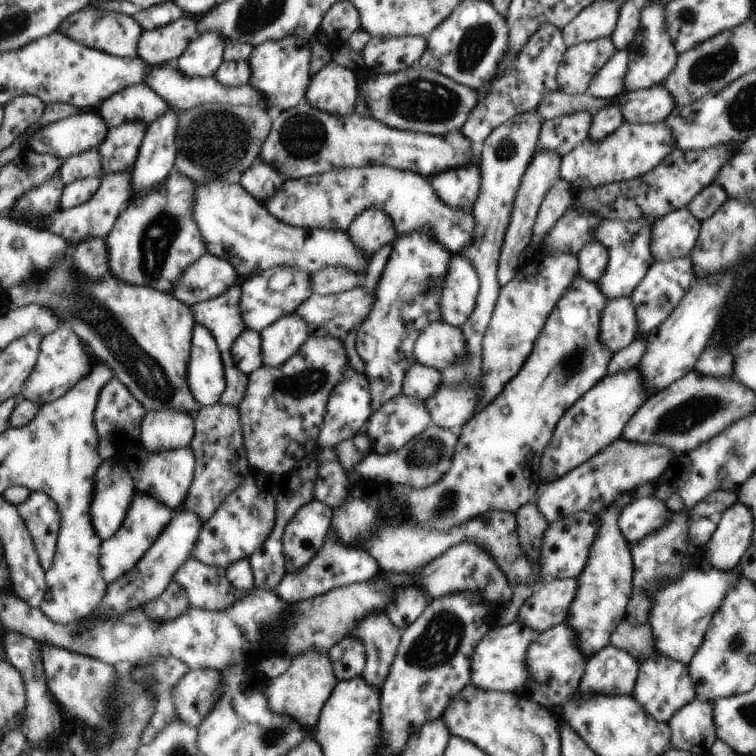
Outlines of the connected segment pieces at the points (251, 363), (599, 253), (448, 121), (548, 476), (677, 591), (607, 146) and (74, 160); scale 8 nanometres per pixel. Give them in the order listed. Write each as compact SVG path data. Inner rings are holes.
M244 329L232 343L231 355L238 370L249 375L263 365L261 334L252 329Z
M592 239L576 255L579 260L578 274L586 277L586 280L597 284L600 277L605 273L609 263L609 252L607 248Z
M418 64L395 73L374 73L366 69L358 81L359 94L372 110L372 117L403 131L443 135L460 131L477 105L477 92L449 76Z
M639 368L608 375L599 380L568 408L568 412L558 422L544 454L540 454L538 473L542 482L558 480L579 464L602 452L613 440L620 438L623 434L622 426L626 426L645 400Z
M707 561L701 566L692 566L677 581L669 584L653 596L653 610L649 624L656 638L656 652L688 666L694 654L703 643L707 628L714 613L720 608L726 593L742 577L742 568L727 573L716 570Z
M665 121L657 123L622 123L603 141L586 139L561 158L560 178L567 180L573 191L608 183L631 181L644 176L677 148L672 129Z
M90 149L67 158L57 175L65 187L80 179L88 177L100 178L101 170L99 152L97 149Z

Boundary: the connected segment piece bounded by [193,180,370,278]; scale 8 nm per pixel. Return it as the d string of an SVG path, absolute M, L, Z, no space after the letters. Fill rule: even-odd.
M212 180L195 186L193 217L207 252L230 261L244 278L278 266L296 267L310 274L340 265L364 274L370 260L354 246L347 231L293 227L270 216L270 212L256 198L252 198L239 182Z

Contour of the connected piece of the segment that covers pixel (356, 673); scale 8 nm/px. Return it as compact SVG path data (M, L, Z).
M356 635L344 637L327 652L338 681L360 677L368 667L365 652L364 643Z

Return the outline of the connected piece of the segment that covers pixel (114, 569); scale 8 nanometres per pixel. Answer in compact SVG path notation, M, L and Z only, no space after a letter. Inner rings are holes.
M136 494L130 503L127 515L122 526L109 539L101 542L99 552L99 565L102 578L107 583L113 583L122 575L133 570L136 563L145 555L145 552L154 544L154 541L165 530L167 524L172 520L173 510L158 504L154 498L148 495Z

